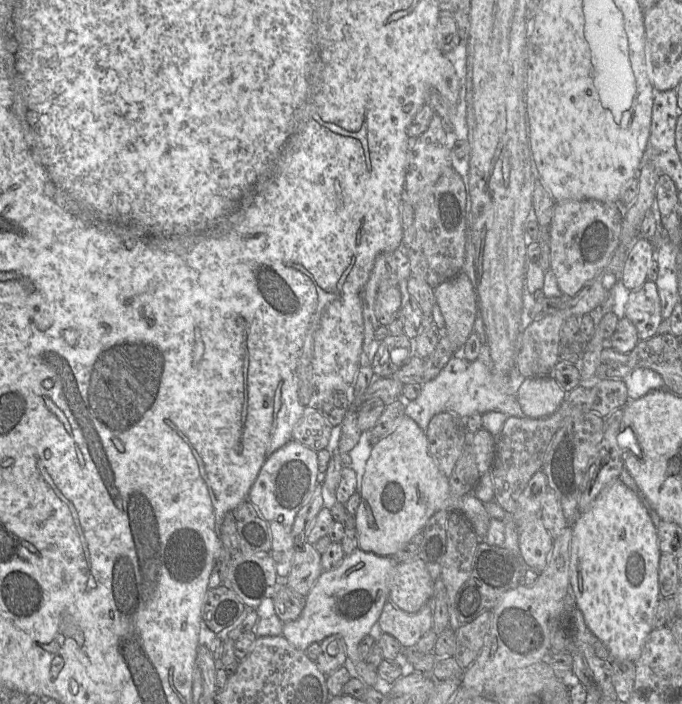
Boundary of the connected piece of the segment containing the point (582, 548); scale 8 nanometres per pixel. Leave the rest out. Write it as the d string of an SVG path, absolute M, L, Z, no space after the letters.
M619 479L605 486L590 507L579 514L572 526L570 590L574 593L585 624L607 647L610 659L635 662L641 655L647 636L653 629L655 607L660 598L658 563L661 552L657 544L656 530L637 495Z

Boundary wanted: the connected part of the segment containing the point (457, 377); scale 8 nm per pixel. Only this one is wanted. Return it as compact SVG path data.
M455 354L435 378L423 383L420 395L405 407L405 414L423 431L427 430L431 418L440 412L450 412L465 419L473 413L490 411L499 411L508 417L526 417L516 395L501 392L496 387L493 373L483 362L479 359L469 362L460 354Z

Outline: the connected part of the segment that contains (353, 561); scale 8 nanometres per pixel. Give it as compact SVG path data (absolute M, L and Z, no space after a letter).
M356 548L344 556L337 568L321 573L305 597L302 613L296 620L283 623L281 635L303 652L314 642L320 643L328 636L340 635L344 640L347 656L355 665L360 679L367 686L373 687L378 674L360 658L358 645L378 621L385 602L389 600L389 576L395 565L391 557Z

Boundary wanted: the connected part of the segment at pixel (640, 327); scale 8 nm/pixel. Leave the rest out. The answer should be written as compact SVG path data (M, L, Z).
M647 280L638 290L630 291L625 316L635 325L640 340L657 334L663 318L655 282Z

